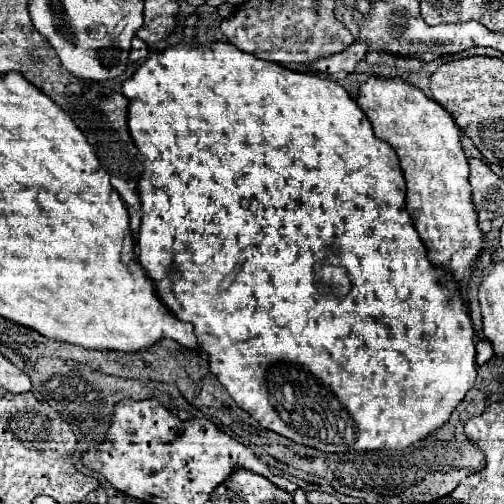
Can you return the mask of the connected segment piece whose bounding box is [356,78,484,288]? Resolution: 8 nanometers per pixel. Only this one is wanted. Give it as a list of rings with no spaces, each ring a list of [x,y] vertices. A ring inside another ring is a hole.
[[[368,78],[356,102],[372,122],[374,134],[388,142],[400,158],[408,186],[406,208],[428,248],[428,260],[444,268],[456,286],[462,288],[484,250],[484,236],[478,228],[478,212],[468,182],[468,160],[460,146],[460,130],[454,118],[436,100],[426,98],[420,90],[398,78]]]

